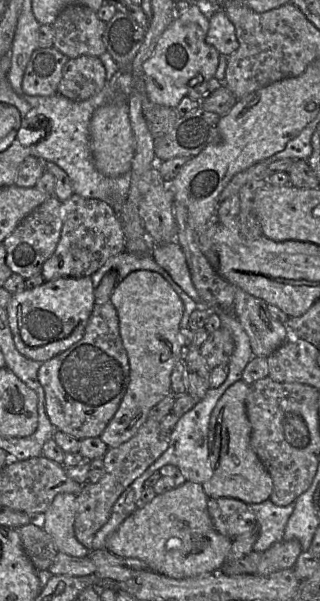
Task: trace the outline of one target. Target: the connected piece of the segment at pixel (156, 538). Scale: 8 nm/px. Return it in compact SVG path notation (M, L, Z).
M191 481L157 494L144 507L137 508L108 536L105 549L118 557L139 559L146 563L149 570L175 579L217 572L226 561L232 539L215 529L207 509L208 499L202 485Z

